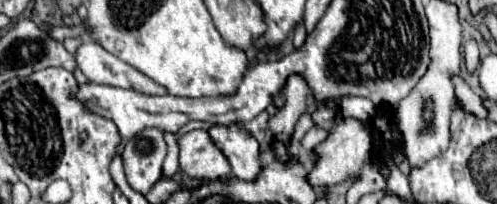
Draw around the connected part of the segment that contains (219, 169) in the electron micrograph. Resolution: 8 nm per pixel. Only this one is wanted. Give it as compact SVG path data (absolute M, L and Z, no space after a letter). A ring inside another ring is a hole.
M205 129L179 137L179 163L189 177L219 179L231 175L231 165Z

